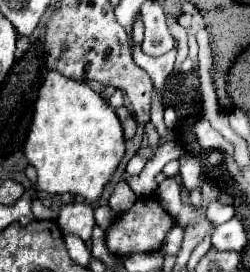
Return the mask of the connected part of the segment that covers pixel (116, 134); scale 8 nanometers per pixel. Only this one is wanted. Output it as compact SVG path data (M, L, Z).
M50 71L34 101L34 111L24 141L24 157L36 167L36 189L50 195L82 195L96 201L124 155L122 125L114 109L84 81L74 81Z

